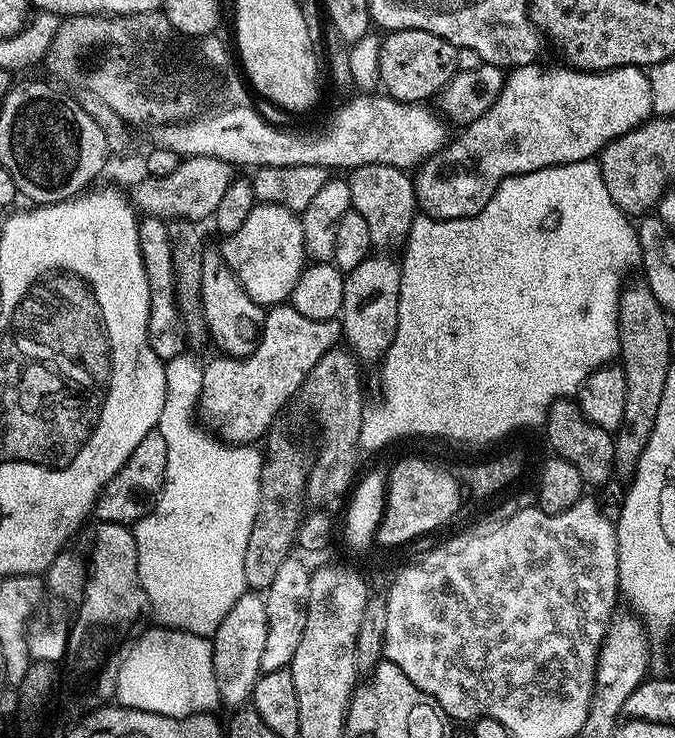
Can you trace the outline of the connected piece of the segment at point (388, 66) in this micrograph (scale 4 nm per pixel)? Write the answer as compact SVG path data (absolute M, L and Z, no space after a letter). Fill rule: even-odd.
M426 30L388 32L381 41L380 84L383 91L395 100L407 104L428 102L432 95L443 93L458 71L458 49L446 42L444 36Z

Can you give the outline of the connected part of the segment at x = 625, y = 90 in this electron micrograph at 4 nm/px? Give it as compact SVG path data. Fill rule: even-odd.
M537 62L511 69L498 102L490 110L486 110L482 118L472 121L463 129L464 141L456 145L453 143L447 149L436 172L428 172L418 180L418 204L427 215L435 216L438 220L476 216L487 206L490 198L494 198L498 186L506 178L553 168L559 164L593 159L610 141L634 130L653 115L652 87L643 67L589 72L572 66L543 68L542 65L543 63Z

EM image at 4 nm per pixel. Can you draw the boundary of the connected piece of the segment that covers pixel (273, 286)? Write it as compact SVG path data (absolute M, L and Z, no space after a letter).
M257 203L256 208L250 210L250 218L246 218L242 230L227 237L223 243L224 260L254 302L261 306L275 306L291 297L306 267L304 227L297 213L282 206Z

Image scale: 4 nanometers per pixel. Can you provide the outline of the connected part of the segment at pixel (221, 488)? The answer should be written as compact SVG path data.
M185 354L167 361L164 369L166 370L166 402L162 406L158 430L162 434L162 438L166 438L166 478L160 495L156 497L152 508L134 525L136 549L138 550L138 578L148 599L151 615L156 615L160 619L157 621L163 627L180 629L183 632L193 632L195 635L208 638L215 634L218 626L222 626L222 618L226 618L230 606L234 606L234 602L238 602L238 598L242 598L242 594L248 588L245 573L246 546L250 541L250 532L254 528L255 518L259 510L257 472L260 468L259 453L261 449L250 444L229 444L211 431L208 431L209 433L203 432L196 425L196 416L198 420L198 409L201 407L202 374L204 373L202 360L199 360L196 356L191 356L191 354Z

